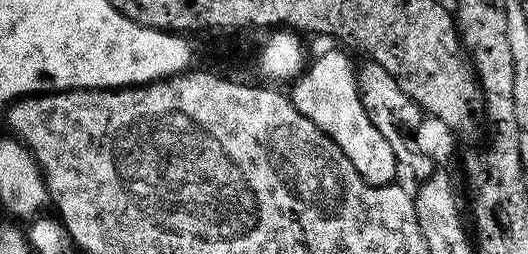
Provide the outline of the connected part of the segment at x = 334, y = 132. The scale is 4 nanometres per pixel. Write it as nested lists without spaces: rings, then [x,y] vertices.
[[[337,49],[311,60],[296,76],[291,87],[290,101],[294,109],[310,117],[310,121],[314,121],[314,125],[318,125],[322,133],[336,142],[338,149],[342,149],[342,153],[350,157],[350,165],[358,169],[367,183],[375,187],[386,187],[395,180],[394,152],[366,115],[362,101],[359,100],[357,68],[343,55],[343,50]]]

